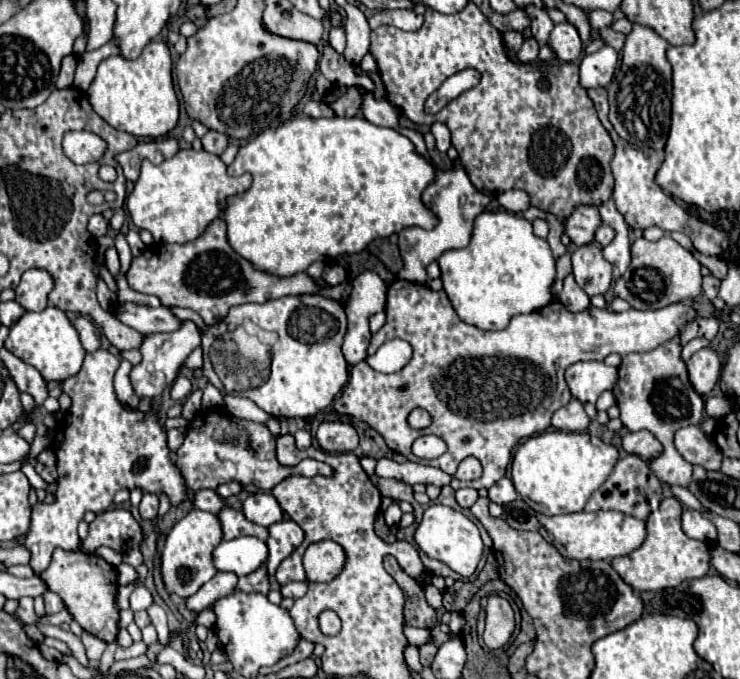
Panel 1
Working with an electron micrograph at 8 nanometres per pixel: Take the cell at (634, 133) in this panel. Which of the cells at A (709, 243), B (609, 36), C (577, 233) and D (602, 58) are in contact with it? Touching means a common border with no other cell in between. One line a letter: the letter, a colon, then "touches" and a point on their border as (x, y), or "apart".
A: touches (615, 129)
B: touches (623, 44)
C: apart
D: touches (616, 70)

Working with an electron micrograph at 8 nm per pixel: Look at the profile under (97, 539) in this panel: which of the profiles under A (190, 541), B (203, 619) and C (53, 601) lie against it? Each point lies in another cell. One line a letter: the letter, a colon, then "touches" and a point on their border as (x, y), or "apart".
A: apart
B: apart
C: apart

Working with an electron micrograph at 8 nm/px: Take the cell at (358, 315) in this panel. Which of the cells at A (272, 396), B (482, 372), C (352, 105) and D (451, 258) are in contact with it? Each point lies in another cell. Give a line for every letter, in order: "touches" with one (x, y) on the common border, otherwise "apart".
A: touches (343, 338)
B: touches (386, 298)
C: apart
D: apart

